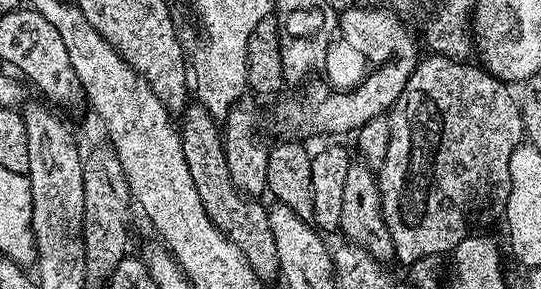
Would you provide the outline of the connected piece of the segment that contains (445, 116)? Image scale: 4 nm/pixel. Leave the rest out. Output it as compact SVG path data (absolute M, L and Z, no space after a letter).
M426 55L426 58L419 60L414 66L412 75L404 87L404 91L396 99L394 108L389 110L390 138L388 139L388 156L384 159L384 167L377 170L378 186L382 196L382 210L384 211L384 223L392 235L394 244L394 256L403 266L408 267L416 259L425 257L436 257L449 254L463 239L471 236L470 220L477 213L482 213L486 221L494 221L503 216L506 212L508 195L510 194L510 172L508 171L508 159L512 159L512 151L523 144L524 130L522 128L522 110L519 102L514 101L510 94L511 86L507 82L500 81L487 73L485 69L470 65L466 61L453 61L451 57L440 57L437 55Z

